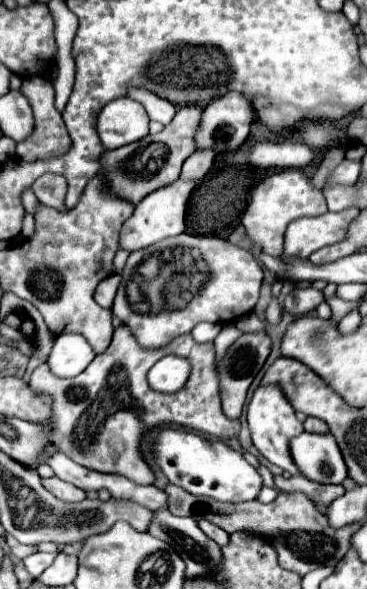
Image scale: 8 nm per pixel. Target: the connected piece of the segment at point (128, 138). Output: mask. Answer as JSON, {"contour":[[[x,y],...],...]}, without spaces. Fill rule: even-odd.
{"contour":[[[120,97],[100,111],[98,135],[106,149],[116,149],[148,135],[148,121],[148,113],[138,101]]]}

